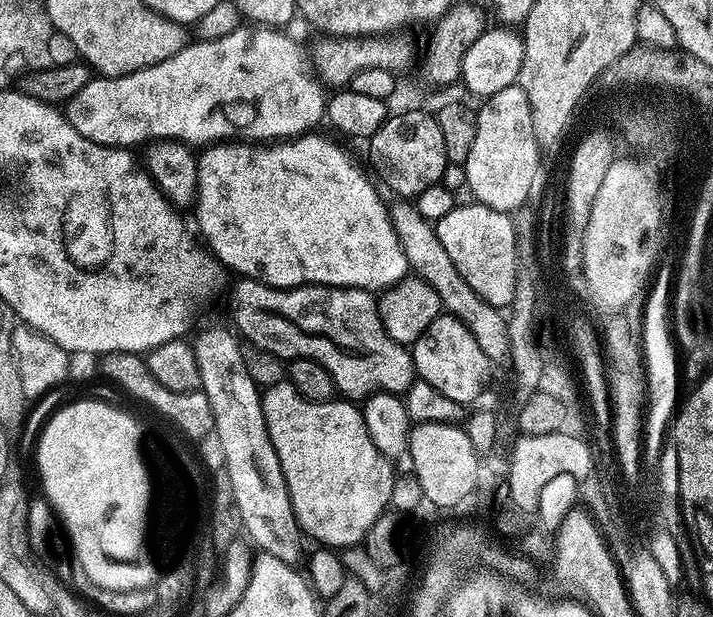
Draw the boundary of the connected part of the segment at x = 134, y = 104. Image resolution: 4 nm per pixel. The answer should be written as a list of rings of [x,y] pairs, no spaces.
[[[241,26],[234,30],[234,34],[226,34],[226,38],[217,40],[201,40],[189,42],[184,45],[182,51],[174,54],[174,58],[166,58],[166,62],[158,62],[158,66],[146,66],[134,74],[125,76],[102,76],[89,78],[86,86],[78,90],[72,99],[67,101],[66,115],[70,126],[82,134],[90,142],[98,142],[107,148],[135,149],[135,144],[147,146],[153,142],[162,140],[179,141],[189,146],[213,146],[221,142],[285,142],[298,136],[311,133],[312,128],[319,120],[323,121],[326,116],[326,84],[318,75],[317,65],[313,57],[292,36],[287,36],[287,31],[266,28],[263,26]]]

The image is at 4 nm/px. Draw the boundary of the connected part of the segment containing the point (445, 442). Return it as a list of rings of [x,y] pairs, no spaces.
[[[459,423],[415,425],[408,433],[407,459],[412,460],[410,468],[421,482],[424,500],[436,508],[452,508],[476,492],[480,456]]]

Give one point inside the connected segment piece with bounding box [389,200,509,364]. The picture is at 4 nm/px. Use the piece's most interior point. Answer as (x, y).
(426, 258)

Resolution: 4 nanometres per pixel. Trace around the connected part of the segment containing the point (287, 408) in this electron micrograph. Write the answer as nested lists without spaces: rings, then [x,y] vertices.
[[[292,383],[272,384],[260,397],[262,414],[270,442],[278,454],[280,469],[288,487],[288,497],[300,524],[301,533],[313,536],[320,546],[333,550],[359,545],[377,519],[391,505],[391,488],[397,477],[393,461],[381,454],[366,430],[364,413],[355,403],[344,398],[331,398],[320,403],[304,400]]]

